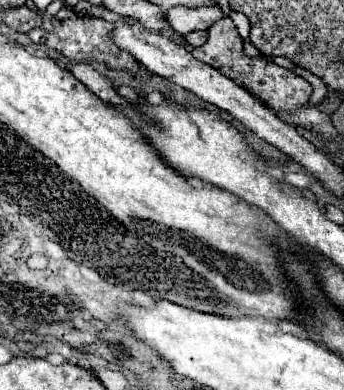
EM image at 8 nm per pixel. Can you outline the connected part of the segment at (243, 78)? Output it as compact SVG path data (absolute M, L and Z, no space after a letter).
M224 16L220 18L218 22L214 22L210 28L208 28L208 40L204 46L200 48L194 48L192 54L204 62L204 64L210 64L212 68L220 70L224 76L240 82L244 88L248 88L256 98L260 98L262 102L268 102L268 106L276 112L284 110L284 112L294 112L298 106L302 106L304 102L308 102L310 94L312 94L312 86L296 76L294 72L286 70L286 68L280 68L278 64L274 62L268 62L264 58L250 58L244 54L244 46L242 46L242 38L234 26L234 22Z

